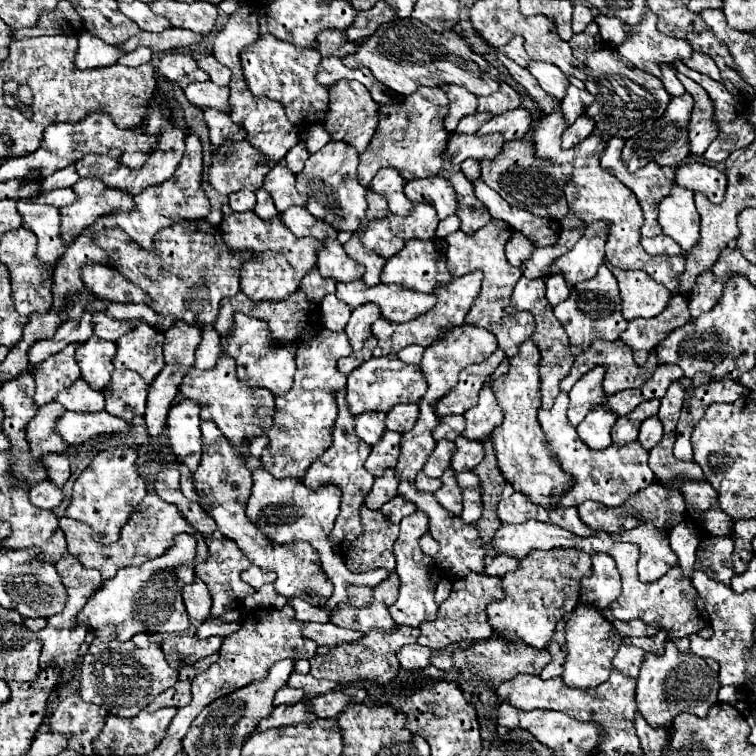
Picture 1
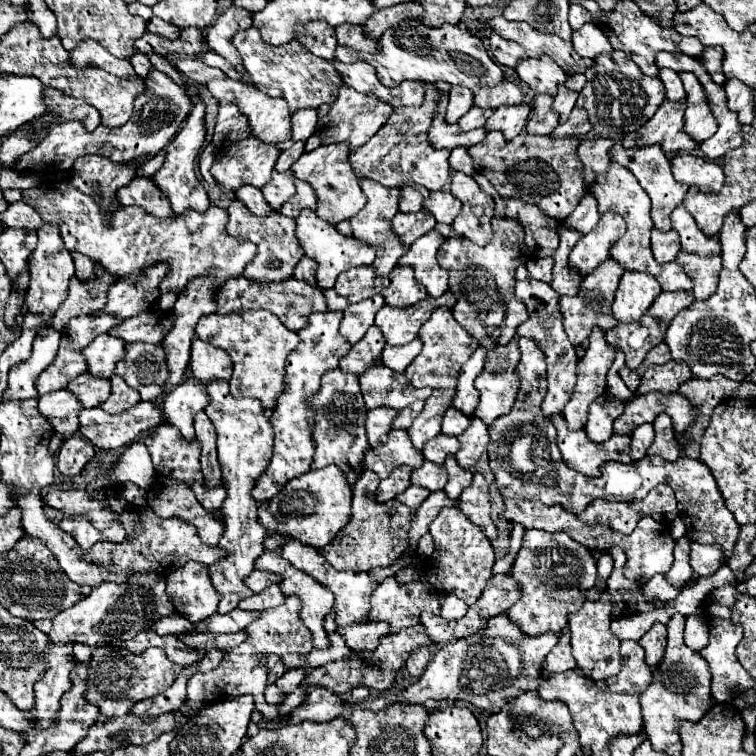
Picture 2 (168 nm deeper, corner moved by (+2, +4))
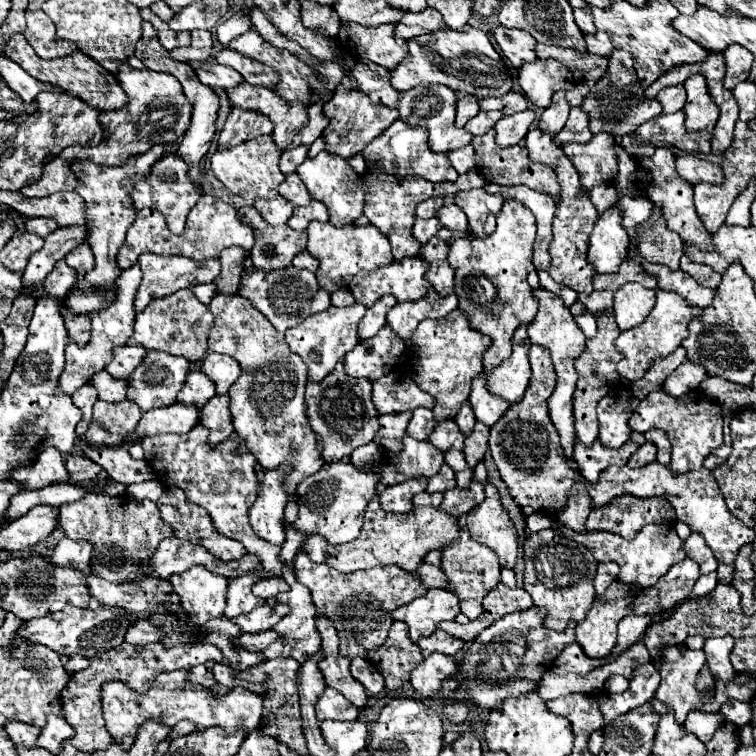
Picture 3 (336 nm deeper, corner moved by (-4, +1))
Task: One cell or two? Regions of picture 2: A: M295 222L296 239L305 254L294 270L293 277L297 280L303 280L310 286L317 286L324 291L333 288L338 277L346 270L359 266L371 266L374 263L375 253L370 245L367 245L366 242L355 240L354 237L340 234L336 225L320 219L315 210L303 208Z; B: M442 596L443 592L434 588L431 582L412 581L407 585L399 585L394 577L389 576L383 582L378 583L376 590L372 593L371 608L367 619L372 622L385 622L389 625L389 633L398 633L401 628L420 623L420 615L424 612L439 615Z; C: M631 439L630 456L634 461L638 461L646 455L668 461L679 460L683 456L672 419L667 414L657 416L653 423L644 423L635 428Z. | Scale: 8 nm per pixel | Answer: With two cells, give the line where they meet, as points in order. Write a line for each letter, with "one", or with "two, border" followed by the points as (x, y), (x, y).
A: two, border (304, 255), (311, 257), (316, 263), (315, 279), (317, 285)
B: one
C: two, border (653, 423), (654, 436), (647, 447), (647, 454)

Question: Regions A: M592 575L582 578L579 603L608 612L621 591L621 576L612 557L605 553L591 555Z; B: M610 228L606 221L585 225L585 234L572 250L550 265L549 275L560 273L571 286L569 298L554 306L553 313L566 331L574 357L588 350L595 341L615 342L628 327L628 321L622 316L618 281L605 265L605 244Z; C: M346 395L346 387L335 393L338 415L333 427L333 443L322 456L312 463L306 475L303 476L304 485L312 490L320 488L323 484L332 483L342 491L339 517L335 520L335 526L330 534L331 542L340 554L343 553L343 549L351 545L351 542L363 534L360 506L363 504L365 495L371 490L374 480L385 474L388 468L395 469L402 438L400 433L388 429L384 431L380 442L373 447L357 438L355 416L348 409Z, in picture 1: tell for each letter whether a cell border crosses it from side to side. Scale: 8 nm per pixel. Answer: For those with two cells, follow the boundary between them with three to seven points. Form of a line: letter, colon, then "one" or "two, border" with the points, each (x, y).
A: one
B: two, border (604, 263), (597, 268), (596, 273), (590, 279), (579, 281), (571, 287)
C: two, border (371, 447), (364, 467), (373, 475), (374, 479)

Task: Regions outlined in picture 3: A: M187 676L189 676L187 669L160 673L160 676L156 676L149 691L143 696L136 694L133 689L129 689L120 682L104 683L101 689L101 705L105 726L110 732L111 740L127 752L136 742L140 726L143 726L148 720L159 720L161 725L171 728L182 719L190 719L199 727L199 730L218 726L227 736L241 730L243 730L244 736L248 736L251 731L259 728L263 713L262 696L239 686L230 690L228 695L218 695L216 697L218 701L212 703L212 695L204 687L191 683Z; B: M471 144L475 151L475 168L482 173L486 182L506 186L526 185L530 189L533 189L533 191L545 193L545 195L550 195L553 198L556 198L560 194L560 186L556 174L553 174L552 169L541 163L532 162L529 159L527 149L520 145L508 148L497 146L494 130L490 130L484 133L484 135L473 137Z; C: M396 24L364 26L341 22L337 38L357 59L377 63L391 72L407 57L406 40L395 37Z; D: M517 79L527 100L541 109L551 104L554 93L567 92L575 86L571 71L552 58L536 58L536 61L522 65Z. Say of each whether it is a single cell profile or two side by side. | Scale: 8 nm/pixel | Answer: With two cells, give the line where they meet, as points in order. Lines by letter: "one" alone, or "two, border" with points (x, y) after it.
A: one
B: one
C: one
D: one

